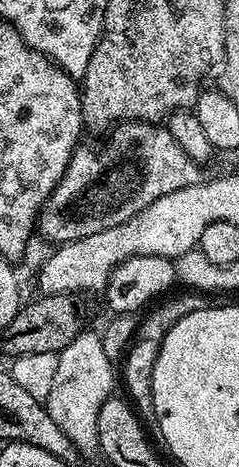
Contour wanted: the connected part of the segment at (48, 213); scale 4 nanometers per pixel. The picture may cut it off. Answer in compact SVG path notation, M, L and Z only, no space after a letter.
M129 119L116 123L106 132L104 139L107 140L100 147L94 147L87 141L80 142L61 181L53 189L51 196L43 202L37 220L37 231L40 236L43 234L51 245L72 243L81 237L101 233L101 229L113 229L113 225L121 225L141 213L141 209L153 205L157 197L165 197L165 193L173 193L177 189L185 189L200 182L200 164L194 163L185 153L185 149L181 149L181 145L173 141L166 126L142 119Z

